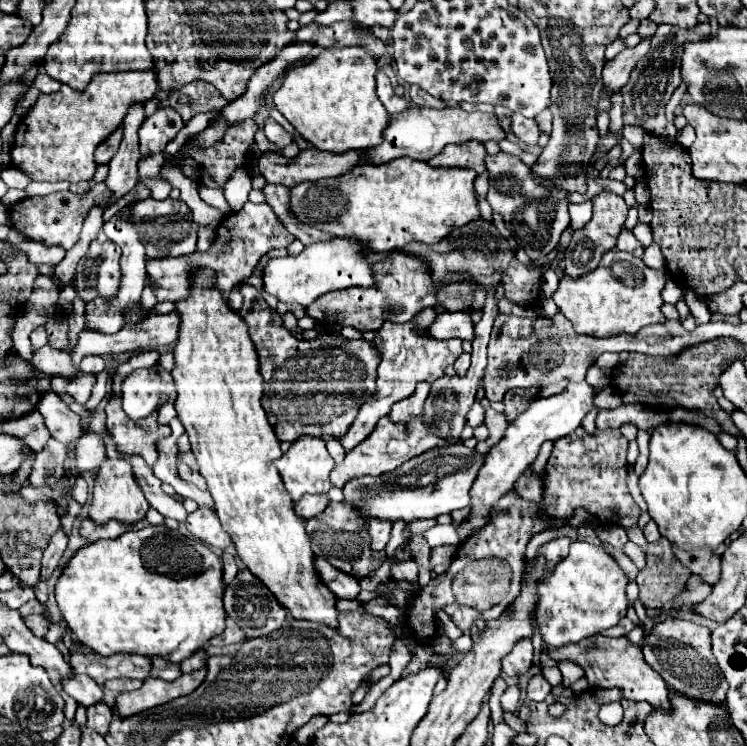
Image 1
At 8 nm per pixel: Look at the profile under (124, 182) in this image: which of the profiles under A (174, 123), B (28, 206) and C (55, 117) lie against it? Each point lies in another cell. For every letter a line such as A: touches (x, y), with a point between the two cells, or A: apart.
A: touches (138, 139)
B: touches (110, 188)
C: touches (127, 111)

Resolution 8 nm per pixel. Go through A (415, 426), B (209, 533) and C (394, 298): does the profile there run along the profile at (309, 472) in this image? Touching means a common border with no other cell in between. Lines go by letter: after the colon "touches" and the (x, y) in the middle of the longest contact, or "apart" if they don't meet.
A: touches (329, 476)
B: apart
C: apart

